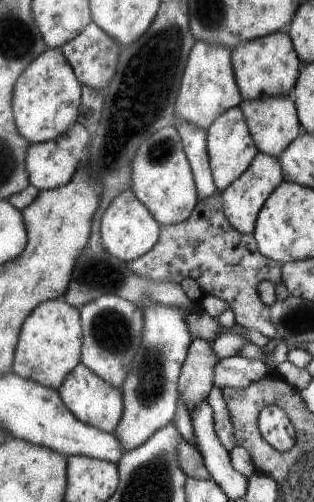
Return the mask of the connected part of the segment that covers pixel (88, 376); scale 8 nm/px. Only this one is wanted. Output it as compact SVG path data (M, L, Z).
M78 364L58 388L60 398L80 422L108 433L114 433L123 416L123 392L118 387L111 386L105 379L98 377L88 366Z

